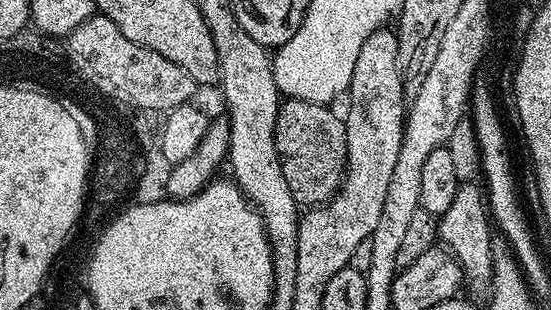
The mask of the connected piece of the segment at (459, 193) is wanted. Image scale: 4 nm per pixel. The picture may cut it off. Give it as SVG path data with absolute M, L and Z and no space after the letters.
M474 183L459 184L452 205L440 217L438 223L438 241L454 254L462 265L462 271L468 285L478 293L486 293L494 276L492 263L492 217L488 212L488 201L483 190Z

